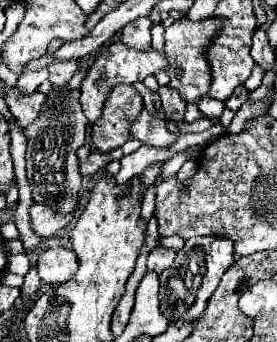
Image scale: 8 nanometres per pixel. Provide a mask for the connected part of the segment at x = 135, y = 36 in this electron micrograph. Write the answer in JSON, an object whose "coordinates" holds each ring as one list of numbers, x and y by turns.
{"coordinates":[[139,17,137,21,125,25,121,33,121,41,127,47,133,47,137,51,147,51,151,47,151,21,147,17]]}

